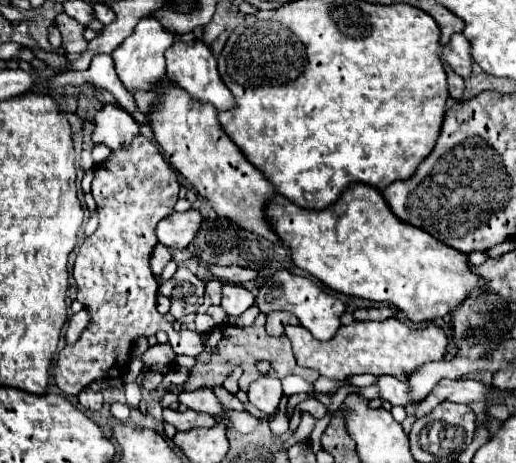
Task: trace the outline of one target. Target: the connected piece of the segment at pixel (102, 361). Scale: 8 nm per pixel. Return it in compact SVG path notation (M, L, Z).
M135 136L127 150L111 150L111 156L95 166L91 194L97 202L97 216L99 226L97 230L85 238L81 244L75 266L73 266L73 278L77 282L77 300L87 308L91 314L91 320L87 328L83 330L81 338L75 344L63 346L51 364L51 374L55 384L69 396L77 396L83 388L87 388L91 382L99 378L121 378L127 372L129 360L131 360L131 348L135 342L145 336L153 336L158 331L164 331L168 336L173 351L177 355L196 357L205 348L202 337L196 331L181 329L179 332L157 312L157 280L149 268L149 256L157 244L157 238L153 236L159 220L169 216L173 212L173 206L179 198L179 182L177 172L173 166L167 164L163 154L157 150L157 146L147 140L145 136Z

